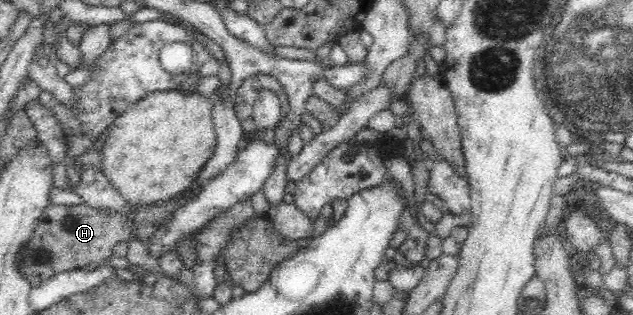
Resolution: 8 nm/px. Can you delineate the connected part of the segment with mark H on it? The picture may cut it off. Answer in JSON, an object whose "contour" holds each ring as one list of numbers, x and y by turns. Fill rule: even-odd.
{"contour":[[192,187,178,193,172,199,156,201,150,205,130,204,130,215,121,211,96,209,86,204,50,204,42,214,32,237,17,257,22,275,32,286,40,285,57,273,83,268,85,265,99,266,106,263,118,243,138,240,146,243,153,233,171,216,171,213,191,200,199,192]]}

